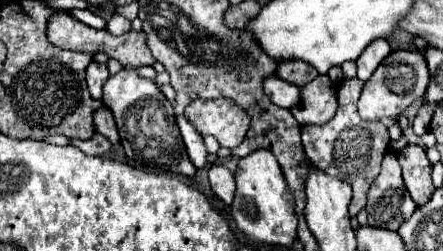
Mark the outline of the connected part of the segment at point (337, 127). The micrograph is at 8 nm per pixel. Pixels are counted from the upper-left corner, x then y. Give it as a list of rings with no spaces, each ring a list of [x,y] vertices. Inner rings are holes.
[[[343,78],[337,86],[337,102],[339,110],[335,116],[321,124],[321,126],[303,126],[301,128],[301,140],[307,158],[311,158],[311,164],[317,166],[317,170],[341,178],[343,182],[351,184],[353,198],[349,204],[349,214],[357,216],[359,210],[367,204],[367,190],[373,182],[373,178],[379,174],[381,160],[389,146],[389,132],[387,128],[377,128],[373,122],[363,122],[357,114],[357,100],[363,90],[363,82],[359,78]]]

